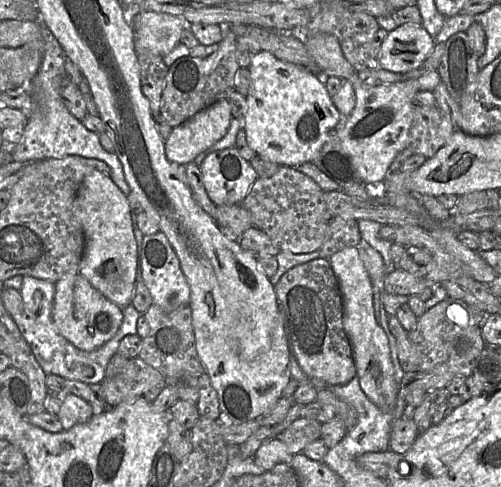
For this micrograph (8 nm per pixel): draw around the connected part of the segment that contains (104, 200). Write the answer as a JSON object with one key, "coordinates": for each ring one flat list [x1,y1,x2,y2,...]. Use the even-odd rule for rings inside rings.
{"coordinates":[[92,171,81,183,74,201,74,214,80,221,85,251,80,274,108,300,123,308,131,304,136,285,136,239,127,196,108,174]]}

